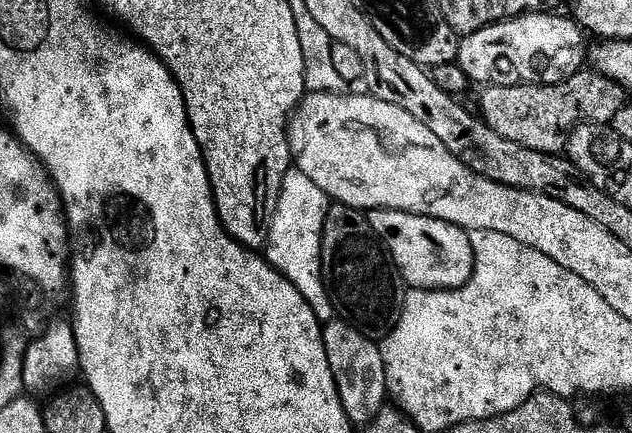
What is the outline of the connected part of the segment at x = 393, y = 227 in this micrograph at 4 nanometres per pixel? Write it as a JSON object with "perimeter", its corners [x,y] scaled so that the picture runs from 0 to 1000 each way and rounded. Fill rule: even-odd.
{"perimeter":[[[589,483],[581,492],[581,510],[606,554],[650,667],[726,667],[748,635],[748,561],[744,536],[729,522],[619,483]]]}

